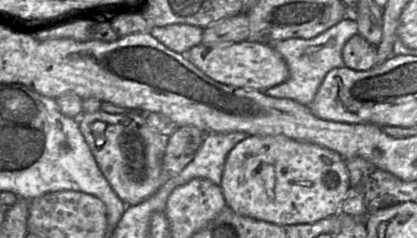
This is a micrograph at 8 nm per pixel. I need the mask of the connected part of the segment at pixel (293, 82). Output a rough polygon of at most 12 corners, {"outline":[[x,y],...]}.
{"outline":[[342,19],[311,39],[270,45],[289,78],[264,93],[309,106],[326,74],[344,67],[358,33]]}

